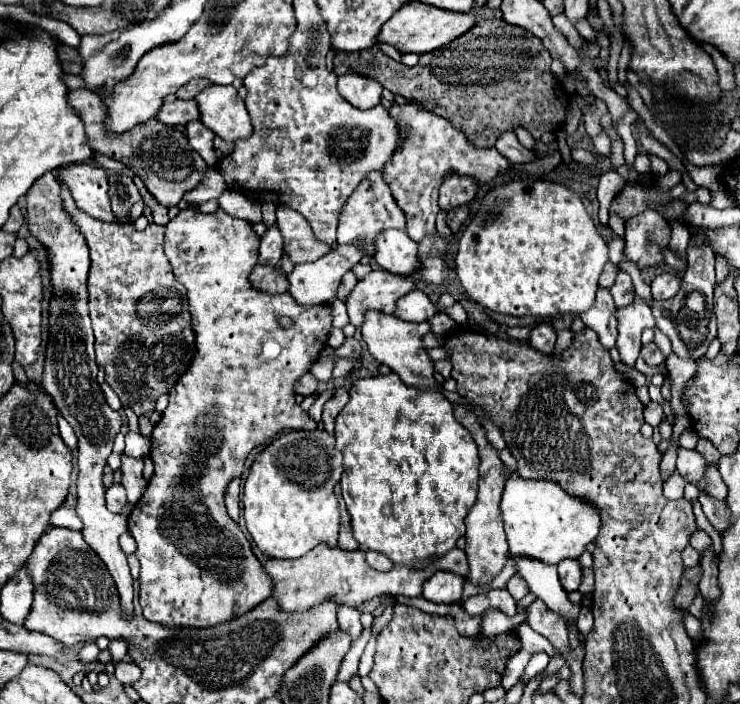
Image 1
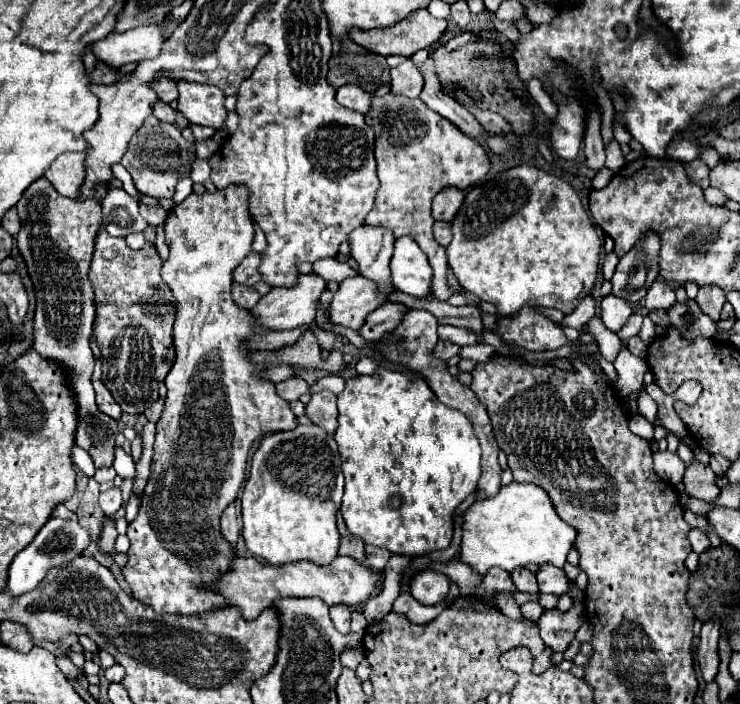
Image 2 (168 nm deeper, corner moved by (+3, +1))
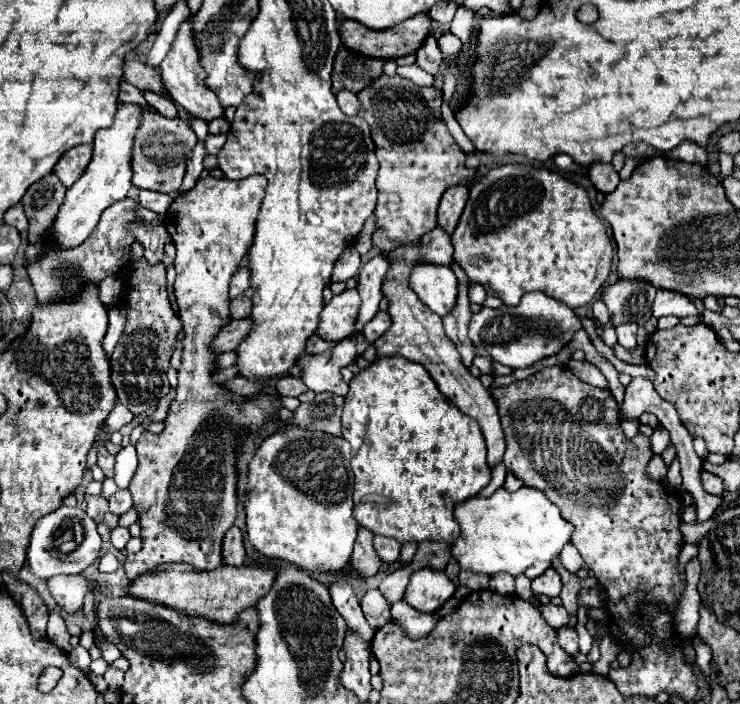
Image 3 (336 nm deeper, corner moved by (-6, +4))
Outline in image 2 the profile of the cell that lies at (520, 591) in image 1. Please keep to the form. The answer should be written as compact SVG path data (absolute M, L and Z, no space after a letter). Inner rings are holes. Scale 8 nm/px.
M517 568L515 572L511 572L513 584L519 588L519 592L537 592L537 580L535 574L527 568Z

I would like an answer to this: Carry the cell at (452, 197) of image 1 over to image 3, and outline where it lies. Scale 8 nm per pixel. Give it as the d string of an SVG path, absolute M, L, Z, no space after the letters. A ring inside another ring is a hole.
M454 185L444 191L440 207L438 207L438 225L444 227L448 233L454 231L462 209L468 201L468 187L466 185Z

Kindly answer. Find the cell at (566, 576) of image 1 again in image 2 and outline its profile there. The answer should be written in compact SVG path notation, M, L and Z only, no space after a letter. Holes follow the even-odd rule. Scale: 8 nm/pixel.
M543 564L539 574L537 574L537 584L539 584L539 592L541 594L567 594L569 590L569 578L565 576L563 570L555 568L553 564Z

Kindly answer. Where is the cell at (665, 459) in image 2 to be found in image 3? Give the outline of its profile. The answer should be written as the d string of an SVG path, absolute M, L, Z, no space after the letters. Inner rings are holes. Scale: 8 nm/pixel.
M654 455L650 465L648 465L648 473L650 477L654 477L656 481L664 481L666 475L668 475L668 465L664 463L664 459L660 455Z

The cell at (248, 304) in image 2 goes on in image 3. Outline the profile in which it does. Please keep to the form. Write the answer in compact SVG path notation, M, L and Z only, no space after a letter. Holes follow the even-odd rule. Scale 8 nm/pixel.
M236 297L236 299L232 299L232 303L230 303L232 319L248 317L250 311L252 311L252 301L250 301L250 299L244 299L244 297Z

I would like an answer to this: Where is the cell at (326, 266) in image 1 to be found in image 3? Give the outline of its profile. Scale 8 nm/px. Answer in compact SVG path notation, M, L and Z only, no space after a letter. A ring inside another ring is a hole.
M244 317L244 319L234 319L230 321L216 337L216 351L224 353L224 351L232 351L238 349L238 345L248 337L248 333L252 331L252 317Z

